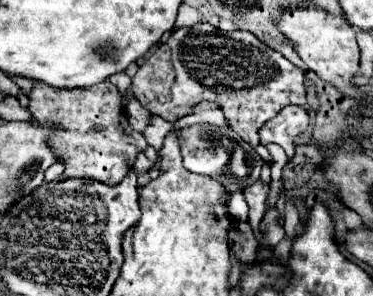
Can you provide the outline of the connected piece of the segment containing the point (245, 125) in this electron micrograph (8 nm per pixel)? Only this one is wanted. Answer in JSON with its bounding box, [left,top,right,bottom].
[132,23,304,147]

